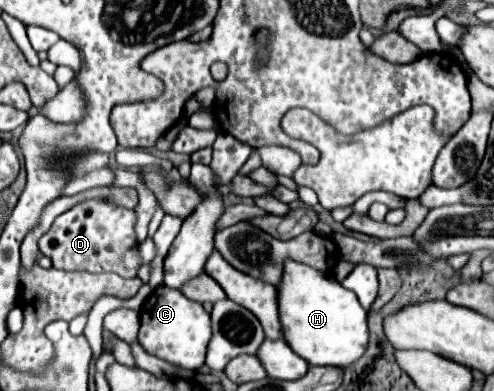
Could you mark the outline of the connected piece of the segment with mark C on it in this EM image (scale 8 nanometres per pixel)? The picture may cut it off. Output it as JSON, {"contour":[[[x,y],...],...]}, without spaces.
{"contour":[[[158,286],[140,308],[140,334],[138,334],[140,346],[148,354],[158,356],[174,366],[186,370],[198,370],[204,364],[210,336],[212,336],[210,314],[202,308],[200,302],[188,300],[178,290],[172,290],[168,286]]]}

